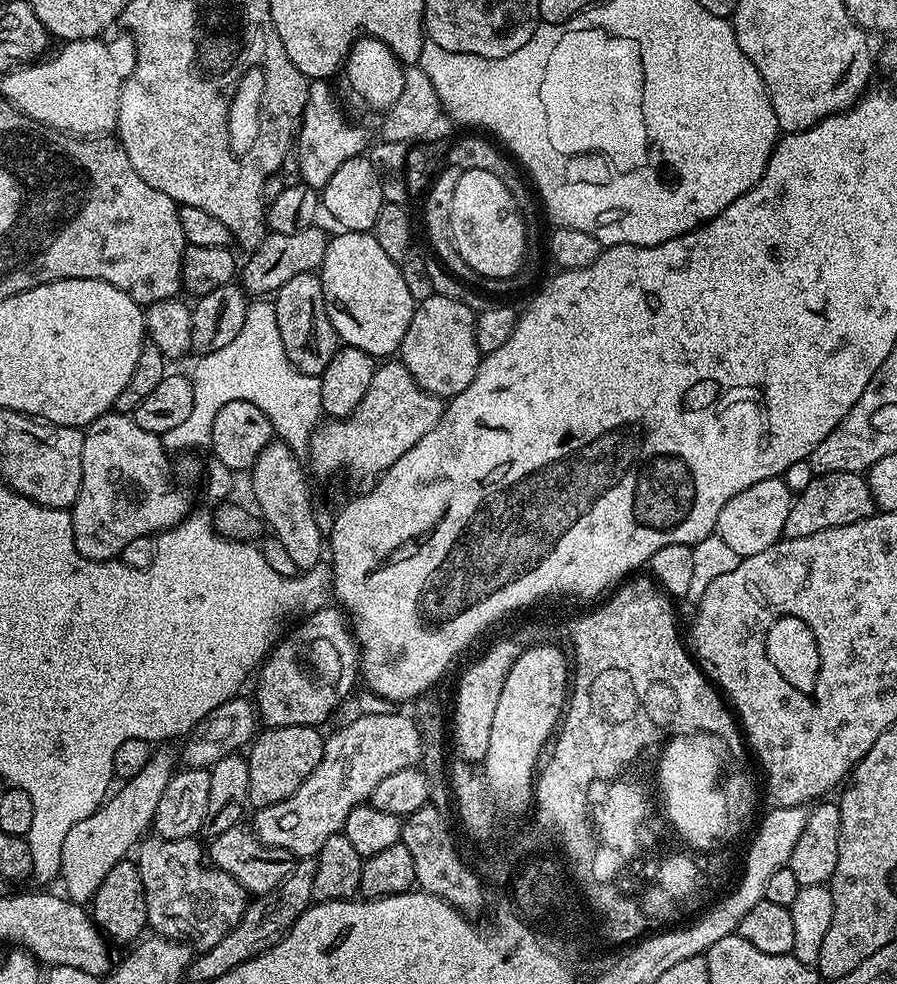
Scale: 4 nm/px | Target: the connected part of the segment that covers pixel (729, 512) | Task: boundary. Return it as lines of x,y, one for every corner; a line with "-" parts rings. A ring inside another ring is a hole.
787,479
763,480
754,482
750,490
742,490
742,494
734,494
726,506
722,506
722,514
718,514
715,535
722,538
734,549
734,554
741,558
762,554
777,540
784,536
786,517
790,514
794,503
793,489
788,489

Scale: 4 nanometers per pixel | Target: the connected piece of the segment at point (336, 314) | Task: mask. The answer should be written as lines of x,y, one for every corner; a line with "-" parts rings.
337,231
337,236
333,235
329,239
326,246
326,254
322,258
318,275
322,282
322,294
324,295
324,305
328,308
328,314
332,317
332,324
336,328
337,337
347,347
357,348
358,350
366,350
366,354
370,354
374,358
388,358
393,354
399,353
402,338
406,338
406,330
410,326
410,318
414,318
418,302
410,294
410,286
406,286
406,278
402,278
400,273
400,264
390,258
390,254
386,254
386,250
382,250
382,246
378,246
378,238
373,236
371,232
345,232

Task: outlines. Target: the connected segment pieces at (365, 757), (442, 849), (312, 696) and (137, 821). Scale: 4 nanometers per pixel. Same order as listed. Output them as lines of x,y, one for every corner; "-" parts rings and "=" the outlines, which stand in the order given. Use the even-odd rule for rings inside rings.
372,712
369,716
360,716
357,720
350,721
333,736
329,735
324,741
322,758
318,766
314,766
310,778
306,778
306,782
302,782
302,786
298,786
298,790
290,794
290,798
274,806
255,809
256,838
272,848
286,850
296,858
315,857
316,853
322,850
326,838
337,835
343,829
346,814
350,814
354,806
365,803
384,778
400,770
417,767
421,763
423,738
420,726
409,716
403,716
400,712
=
425,806
403,817
400,843
406,846
406,850
410,850
414,858
414,872
419,891
442,898
469,918
476,918
476,915
479,917
484,912
485,887
480,884
477,869
473,865
471,868
460,857
460,852
448,833
448,824
443,815
445,813
441,809
=
320,606
315,609
313,616
304,620
301,628
296,628
288,637
281,639
271,649
270,655
263,661
259,669
260,681
256,684
256,696
254,703
261,721
265,720
268,728
289,728
290,726
324,726
328,715
344,700
344,695
358,684
358,669
361,667
360,653
356,643
356,637
350,631
346,623
346,616
339,607
-
309,652
312,655
312,676
304,669
300,656
=
171,747
157,748
160,749
157,752
155,749
149,755
146,766
142,766
142,770
138,770
132,780
123,781
119,785
120,789
117,792
115,789
100,808
90,814
90,818
82,818
82,822
77,822
70,829
70,834
66,834
66,842
62,842
59,879
64,880
63,891
67,899
74,903
87,905
91,902
98,886
102,886
103,880
106,879
106,874
110,874
110,870
114,870
114,866
118,866
118,862
125,859
152,828
158,801
162,799
162,794
166,794
166,786
171,782
177,767
176,760
178,764
177,753
175,756
168,749

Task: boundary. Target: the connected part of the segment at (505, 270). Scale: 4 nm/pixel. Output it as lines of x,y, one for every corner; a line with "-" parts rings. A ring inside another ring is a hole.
470,170
461,172
458,186
454,186
454,210
449,214
452,227
453,246
462,256
466,265
477,277
485,276
488,280
508,280
524,264
524,247
528,244
528,236
524,233
526,221
520,214
520,207
510,194
507,184
503,180
494,178
486,170

